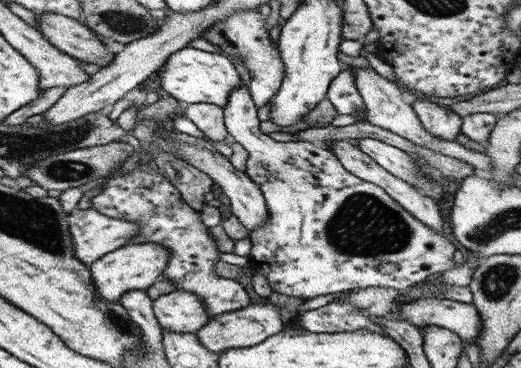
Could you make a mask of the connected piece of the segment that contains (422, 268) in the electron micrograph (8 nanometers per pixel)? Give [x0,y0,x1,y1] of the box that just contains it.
[223,85,458,301]

